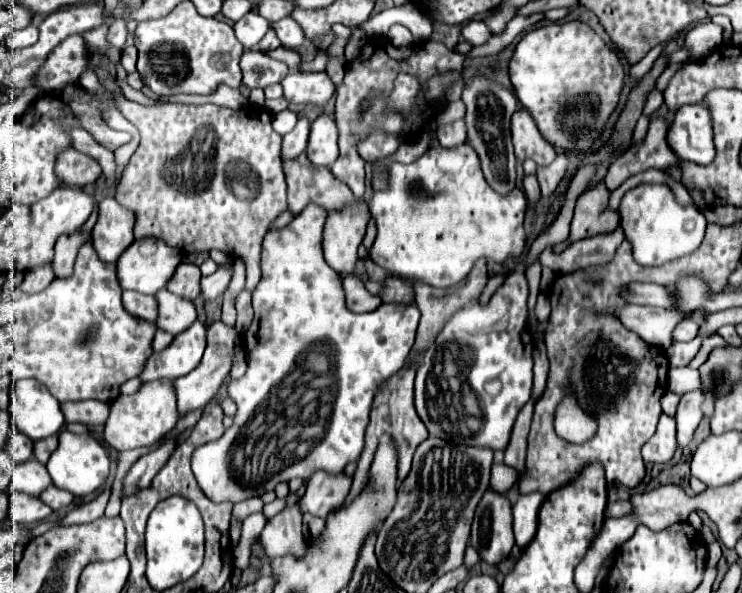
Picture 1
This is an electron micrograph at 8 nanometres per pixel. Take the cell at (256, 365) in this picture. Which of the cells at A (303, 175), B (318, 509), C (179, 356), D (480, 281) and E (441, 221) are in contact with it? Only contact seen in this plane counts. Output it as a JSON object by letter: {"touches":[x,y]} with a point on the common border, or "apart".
{"A":{"touches":[308,205]},"B":{"touches":[324,472]},"C":"apart","D":{"touches":[416,329]},"E":{"touches":[398,301]}}

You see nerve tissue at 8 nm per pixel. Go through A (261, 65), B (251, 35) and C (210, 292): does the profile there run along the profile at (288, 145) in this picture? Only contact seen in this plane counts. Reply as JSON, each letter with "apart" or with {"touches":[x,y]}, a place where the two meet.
{"A":"apart","B":"apart","C":"apart"}

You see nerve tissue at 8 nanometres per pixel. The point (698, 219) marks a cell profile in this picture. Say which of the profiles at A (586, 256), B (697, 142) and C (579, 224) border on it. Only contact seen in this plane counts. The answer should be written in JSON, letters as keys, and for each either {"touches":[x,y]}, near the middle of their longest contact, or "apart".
{"A":{"touches":[622,231]},"B":"apart","C":{"touches":[619,218]}}

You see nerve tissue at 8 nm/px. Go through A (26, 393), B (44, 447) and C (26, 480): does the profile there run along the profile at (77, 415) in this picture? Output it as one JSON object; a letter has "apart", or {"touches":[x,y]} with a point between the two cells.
{"A":{"touches":[62,413]},"B":"apart","C":"apart"}

